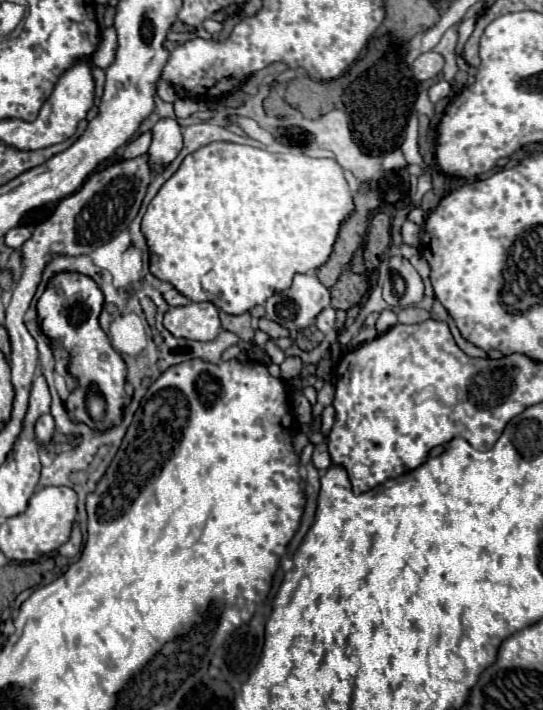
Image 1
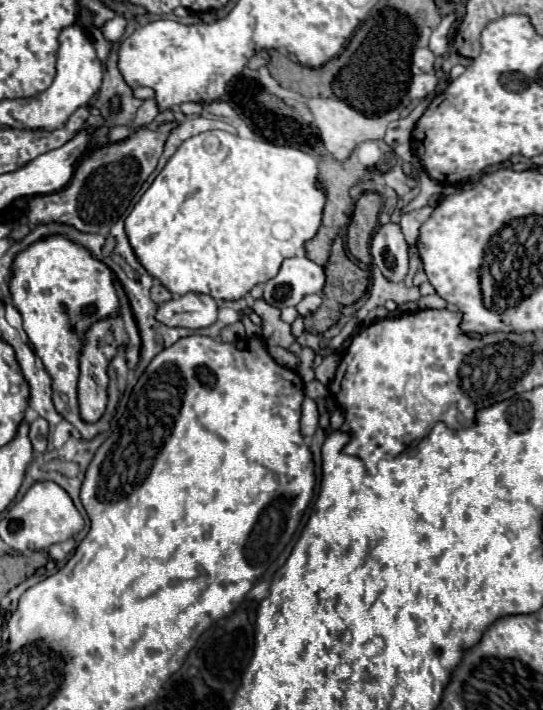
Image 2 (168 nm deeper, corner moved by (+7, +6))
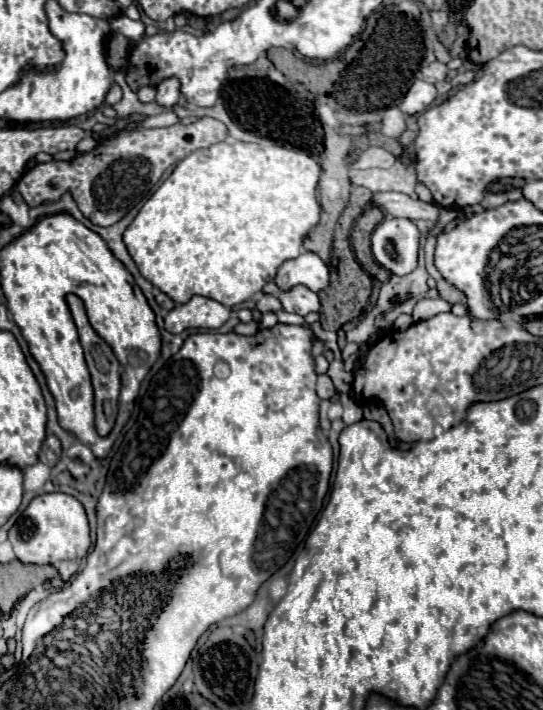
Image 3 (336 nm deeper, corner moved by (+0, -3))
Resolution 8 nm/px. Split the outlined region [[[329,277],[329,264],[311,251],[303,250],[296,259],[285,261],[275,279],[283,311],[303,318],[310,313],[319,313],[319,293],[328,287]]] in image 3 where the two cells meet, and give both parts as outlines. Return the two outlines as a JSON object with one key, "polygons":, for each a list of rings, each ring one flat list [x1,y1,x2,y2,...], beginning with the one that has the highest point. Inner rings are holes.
{"polygons":[[[303,250,296,259,285,261,278,269,275,284,280,292,293,287,304,286,319,294,329,285,329,264,324,263,316,253]],[[304,286,280,292,279,301,282,302,283,311,298,314,303,318,310,313,319,313,321,308,319,294,313,293]]]}

